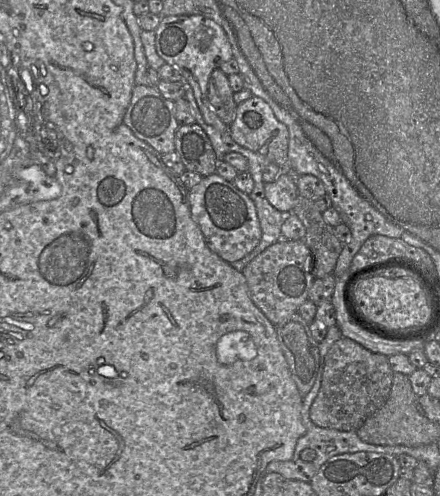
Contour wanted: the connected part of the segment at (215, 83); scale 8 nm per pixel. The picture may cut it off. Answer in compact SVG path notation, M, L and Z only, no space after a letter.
M215 69L208 81L207 96L213 111L226 124L235 119L237 104L233 99L228 76L220 69Z

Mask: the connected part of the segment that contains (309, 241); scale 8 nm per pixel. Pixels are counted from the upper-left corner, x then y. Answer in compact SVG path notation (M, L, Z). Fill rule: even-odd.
M298 195L291 212L305 227L304 243L312 254L312 274L315 278L332 275L343 244L334 234L316 207L314 201Z

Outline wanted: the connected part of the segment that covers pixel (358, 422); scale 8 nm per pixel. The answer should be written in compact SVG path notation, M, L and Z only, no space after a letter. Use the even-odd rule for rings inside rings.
M341 337L325 356L320 390L310 407L311 420L322 428L357 431L388 400L393 376L387 356Z

